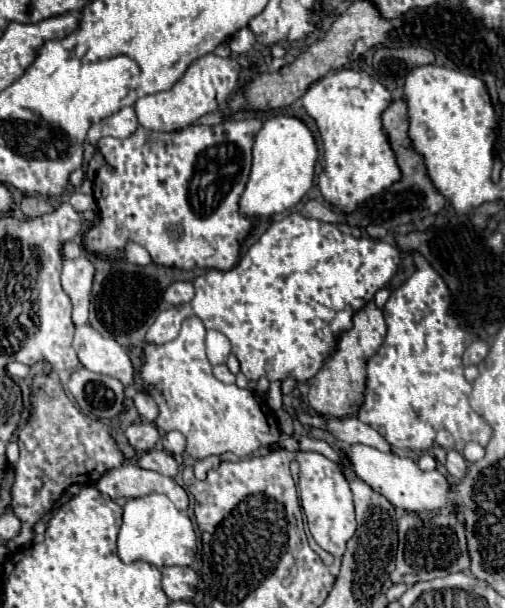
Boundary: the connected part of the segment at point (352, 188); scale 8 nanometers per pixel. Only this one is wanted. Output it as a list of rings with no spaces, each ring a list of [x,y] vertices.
[[[359,70],[331,72],[303,96],[303,106],[315,118],[325,146],[325,170],[317,186],[339,212],[355,212],[363,202],[401,180],[401,170],[381,122],[381,114],[389,104],[391,94]]]

